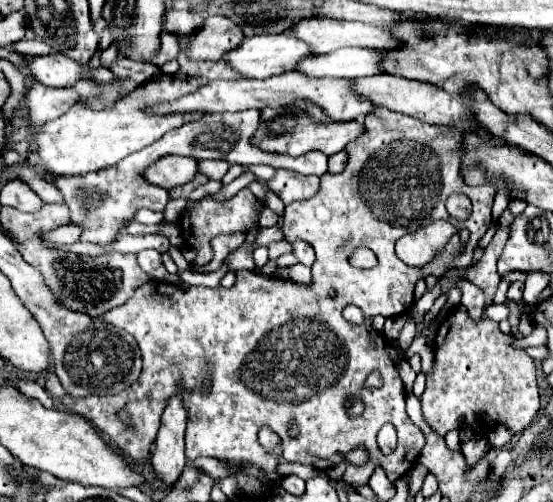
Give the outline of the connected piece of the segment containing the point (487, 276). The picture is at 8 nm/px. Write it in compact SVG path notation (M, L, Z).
M500 226L496 230L492 242L486 246L482 258L476 264L472 264L468 270L464 270L464 274L462 274L468 282L476 282L476 286L484 292L484 296L486 296L486 306L484 308L488 308L492 304L496 288L500 284L500 276L496 272L496 262L502 254L504 244L510 238L510 230L512 230L510 226Z

